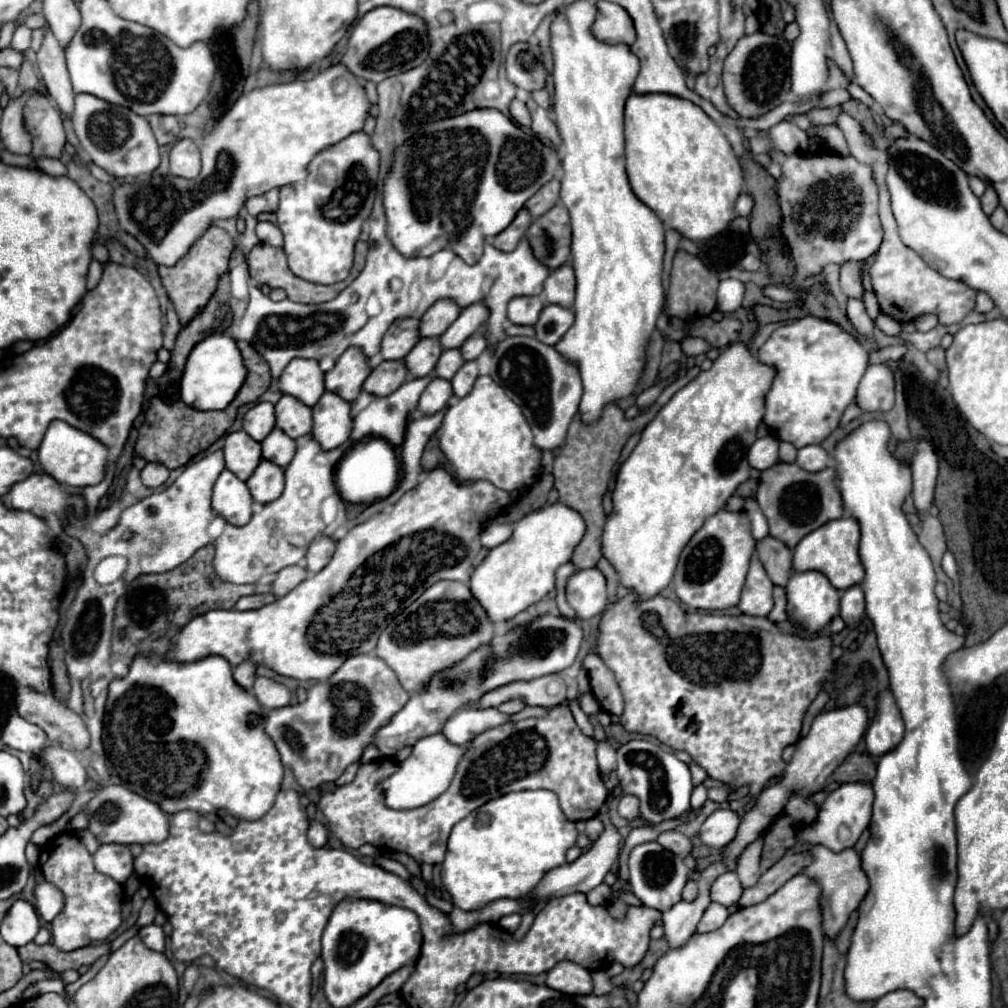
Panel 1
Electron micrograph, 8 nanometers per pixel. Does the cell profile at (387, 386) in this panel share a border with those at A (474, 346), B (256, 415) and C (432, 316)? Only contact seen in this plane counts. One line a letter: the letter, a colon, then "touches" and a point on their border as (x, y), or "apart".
A: apart
B: apart
C: apart

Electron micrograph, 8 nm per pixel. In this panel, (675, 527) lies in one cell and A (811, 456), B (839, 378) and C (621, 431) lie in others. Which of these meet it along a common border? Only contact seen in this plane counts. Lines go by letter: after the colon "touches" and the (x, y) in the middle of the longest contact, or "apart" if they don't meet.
A: apart
B: touches (770, 385)
C: touches (670, 398)

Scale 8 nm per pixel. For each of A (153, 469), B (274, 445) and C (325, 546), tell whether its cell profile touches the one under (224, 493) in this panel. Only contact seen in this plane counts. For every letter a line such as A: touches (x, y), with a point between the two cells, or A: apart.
A: apart
B: apart
C: apart

